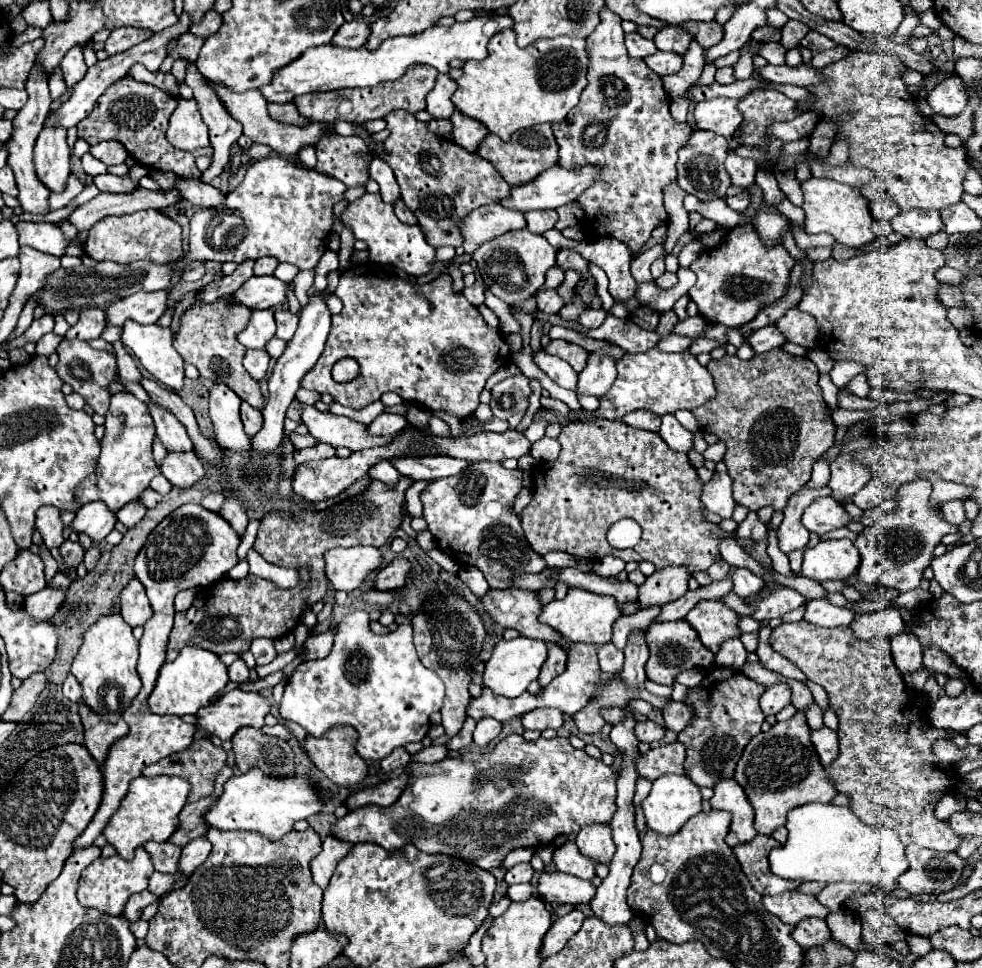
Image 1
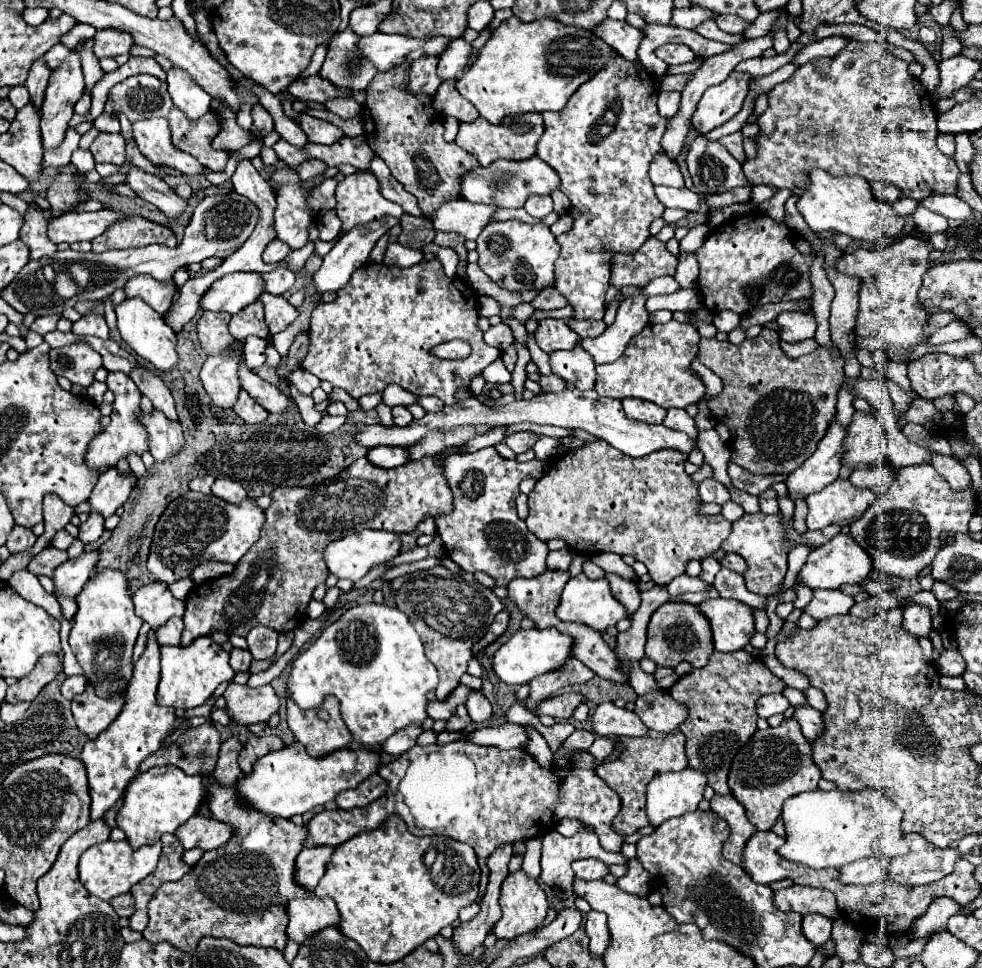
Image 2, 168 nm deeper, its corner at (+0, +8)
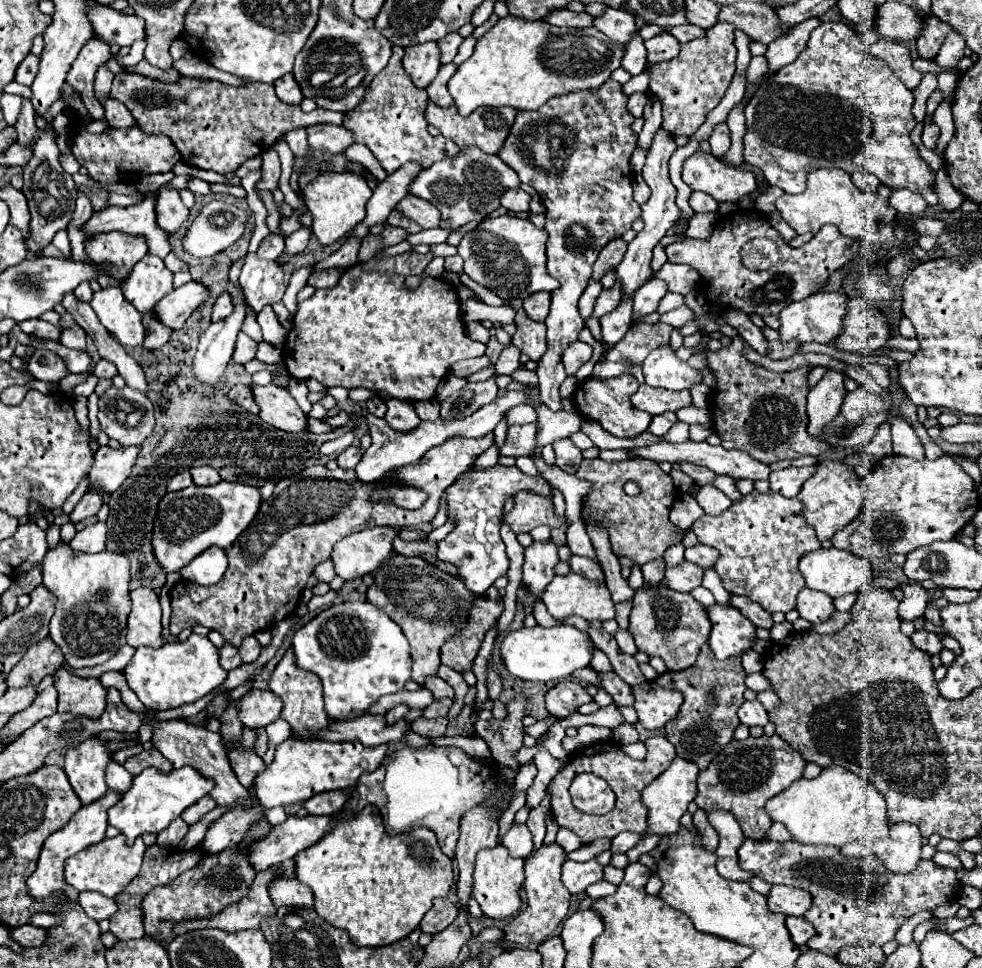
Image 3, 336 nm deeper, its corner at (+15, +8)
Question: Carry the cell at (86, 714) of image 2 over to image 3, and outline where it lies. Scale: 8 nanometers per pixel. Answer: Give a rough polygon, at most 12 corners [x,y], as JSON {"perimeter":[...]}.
{"perimeter":[[66,667],[54,673],[58,711],[100,717],[106,689]]}

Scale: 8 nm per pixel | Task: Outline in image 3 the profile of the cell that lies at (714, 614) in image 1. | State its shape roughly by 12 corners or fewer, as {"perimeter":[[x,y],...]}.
{"perimeter":[[712,605],[710,649],[742,657],[756,627],[734,607]]}

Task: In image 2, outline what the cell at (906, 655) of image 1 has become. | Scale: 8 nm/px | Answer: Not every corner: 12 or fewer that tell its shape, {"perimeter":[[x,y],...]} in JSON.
{"perimeter":[[903,609],[903,631],[917,639],[933,631],[929,609]]}

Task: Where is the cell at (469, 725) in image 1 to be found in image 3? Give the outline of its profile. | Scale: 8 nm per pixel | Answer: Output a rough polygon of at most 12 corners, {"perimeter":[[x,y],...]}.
{"perimeter":[[438,699],[424,717],[446,717],[452,699]]}

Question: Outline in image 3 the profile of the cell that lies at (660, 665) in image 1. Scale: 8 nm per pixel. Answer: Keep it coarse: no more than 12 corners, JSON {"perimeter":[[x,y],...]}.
{"perimeter":[[666,585],[640,587],[636,647],[668,671],[696,663],[706,607]]}

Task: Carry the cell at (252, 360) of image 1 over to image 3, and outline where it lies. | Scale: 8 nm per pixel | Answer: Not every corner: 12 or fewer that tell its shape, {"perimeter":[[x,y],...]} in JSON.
{"perimeter":[[240,333],[232,359],[244,365],[256,357],[258,343]]}

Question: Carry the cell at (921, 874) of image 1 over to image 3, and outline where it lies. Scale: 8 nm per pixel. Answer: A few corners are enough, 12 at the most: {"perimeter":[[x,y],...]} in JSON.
{"perimeter":[[896,823],[874,853],[892,873],[912,873],[922,835]]}

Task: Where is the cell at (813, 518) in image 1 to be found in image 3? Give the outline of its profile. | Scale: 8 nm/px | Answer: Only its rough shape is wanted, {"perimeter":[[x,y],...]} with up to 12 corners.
{"perimeter":[[824,459],[798,499],[820,541],[862,509],[860,479]]}

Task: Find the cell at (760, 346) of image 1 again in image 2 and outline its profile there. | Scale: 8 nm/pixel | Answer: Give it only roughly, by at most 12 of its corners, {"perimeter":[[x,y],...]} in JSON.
{"perimeter":[[781,313],[777,331],[787,343],[815,335],[813,315]]}

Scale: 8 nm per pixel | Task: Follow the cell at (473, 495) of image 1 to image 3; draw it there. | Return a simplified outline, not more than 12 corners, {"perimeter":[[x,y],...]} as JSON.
{"perimeter":[[494,465],[446,489],[456,529],[438,557],[484,595],[508,573],[502,505],[550,497],[542,477]]}

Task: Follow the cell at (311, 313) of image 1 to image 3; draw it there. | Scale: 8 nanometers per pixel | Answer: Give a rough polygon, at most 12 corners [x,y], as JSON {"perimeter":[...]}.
{"perimeter":[[406,163],[376,185],[366,219],[352,231],[368,235],[384,223],[396,201],[408,195],[408,185],[422,171]]}

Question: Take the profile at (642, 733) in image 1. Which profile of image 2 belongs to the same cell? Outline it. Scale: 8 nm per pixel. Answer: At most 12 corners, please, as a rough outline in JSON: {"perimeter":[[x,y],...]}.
{"perimeter":[[643,695],[635,715],[657,733],[675,731],[687,709],[671,695]]}

